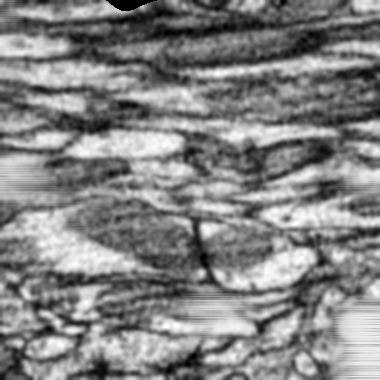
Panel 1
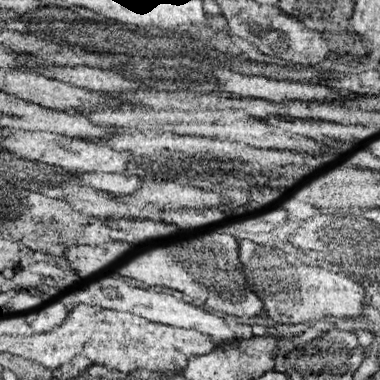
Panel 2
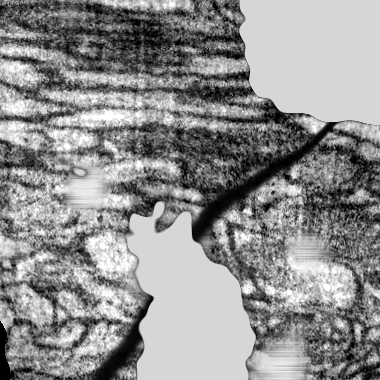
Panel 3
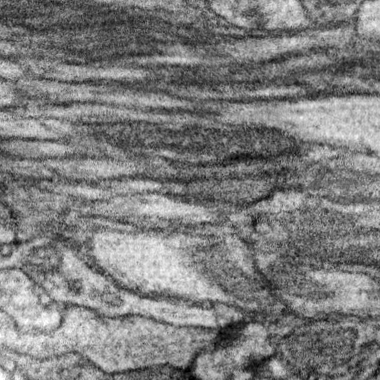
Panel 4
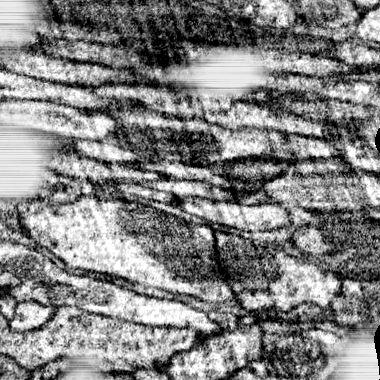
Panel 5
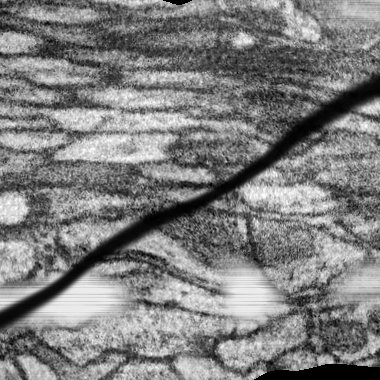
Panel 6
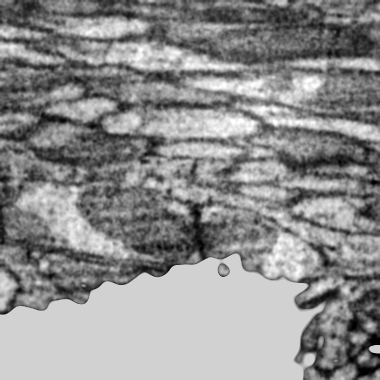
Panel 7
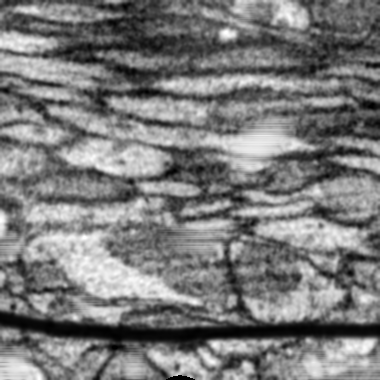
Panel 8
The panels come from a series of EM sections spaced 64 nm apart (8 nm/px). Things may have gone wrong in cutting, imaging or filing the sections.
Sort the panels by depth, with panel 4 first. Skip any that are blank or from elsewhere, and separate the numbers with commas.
4, 3, 2, 5, 6, 8, 1, 7

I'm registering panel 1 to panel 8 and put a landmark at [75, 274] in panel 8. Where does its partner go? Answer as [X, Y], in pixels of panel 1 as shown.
[54, 256]

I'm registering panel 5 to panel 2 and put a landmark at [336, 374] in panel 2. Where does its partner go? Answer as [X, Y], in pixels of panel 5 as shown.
[314, 370]

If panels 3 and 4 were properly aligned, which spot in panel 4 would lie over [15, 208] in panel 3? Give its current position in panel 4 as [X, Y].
[15, 193]

